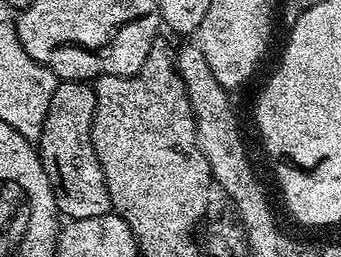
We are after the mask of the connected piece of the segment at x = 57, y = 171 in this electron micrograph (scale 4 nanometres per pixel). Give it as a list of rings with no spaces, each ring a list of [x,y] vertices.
[[[60,81],[54,91],[54,99],[50,99],[50,111],[46,111],[46,119],[42,123],[42,135],[38,142],[40,162],[50,179],[57,210],[68,219],[94,219],[94,215],[106,215],[112,209],[104,172],[98,163],[98,155],[94,155],[92,116],[95,106],[96,91],[89,82]]]

